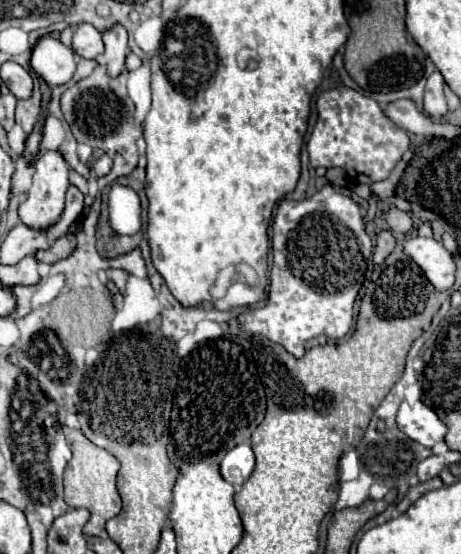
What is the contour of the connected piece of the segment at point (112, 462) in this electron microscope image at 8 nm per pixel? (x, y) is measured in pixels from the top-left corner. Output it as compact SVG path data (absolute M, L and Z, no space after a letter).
M65 426L63 432L73 452L73 458L65 468L65 502L71 508L87 508L91 512L91 518L85 524L83 532L87 536L99 536L105 530L107 520L115 518L121 512L121 498L115 486L115 478L119 472L119 460L111 452L87 440L81 430L73 430Z

